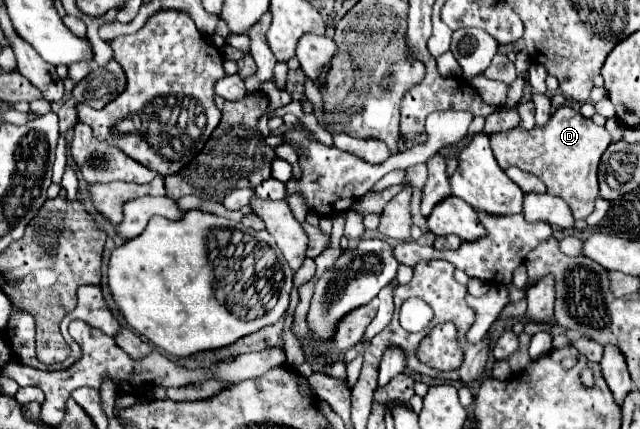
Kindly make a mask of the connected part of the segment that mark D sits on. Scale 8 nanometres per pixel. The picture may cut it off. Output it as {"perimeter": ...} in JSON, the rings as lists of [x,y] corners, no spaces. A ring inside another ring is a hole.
{"perimeter":[[[560,106],[544,128],[534,128],[530,132],[514,128],[490,138],[494,158],[502,170],[518,166],[520,170],[538,176],[546,184],[548,194],[562,198],[570,206],[576,220],[586,218],[594,210],[598,198],[598,162],[610,142],[610,132],[604,126],[596,126],[572,106]]]}

